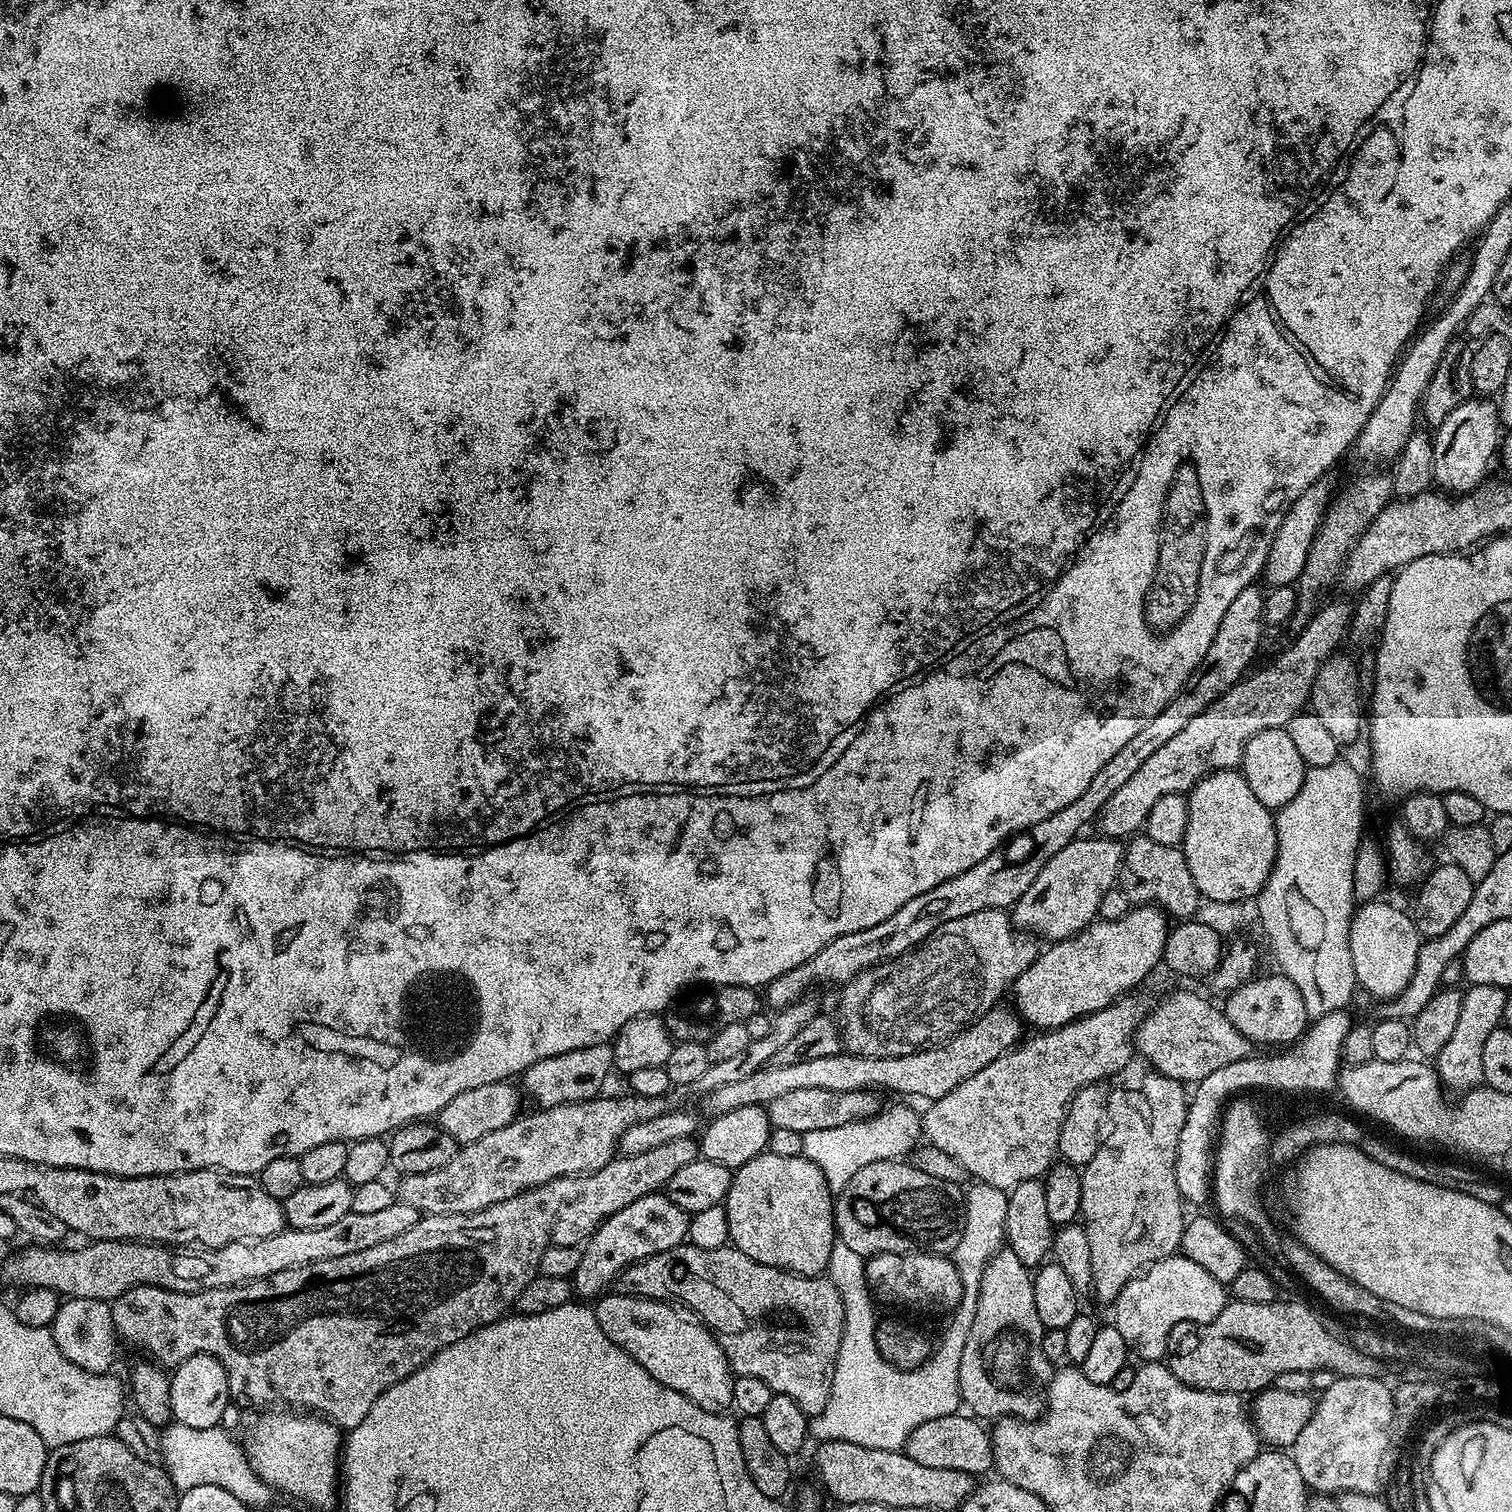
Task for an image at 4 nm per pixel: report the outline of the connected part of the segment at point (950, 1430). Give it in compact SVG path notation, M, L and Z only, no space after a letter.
M968 1414L943 1416L922 1422L922 1426L918 1426L910 1434L903 1451L914 1458L918 1466L934 1466L934 1470L966 1470L973 1478L979 1477L979 1472L993 1467L989 1429L979 1419Z

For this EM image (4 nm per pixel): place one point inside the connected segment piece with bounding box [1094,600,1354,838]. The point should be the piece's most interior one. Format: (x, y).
(1215, 741)

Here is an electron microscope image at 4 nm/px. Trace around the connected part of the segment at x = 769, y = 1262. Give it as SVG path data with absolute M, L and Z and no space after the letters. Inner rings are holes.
M767 1150L750 1158L750 1162L732 1173L730 1190L724 1199L724 1213L728 1223L731 1247L766 1266L784 1268L800 1276L818 1276L828 1271L830 1254L838 1241L834 1211L834 1192L829 1188L822 1170L802 1156L782 1158Z

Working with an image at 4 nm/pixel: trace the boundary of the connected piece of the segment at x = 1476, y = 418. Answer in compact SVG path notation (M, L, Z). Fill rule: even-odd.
M1473 398L1462 402L1446 418L1446 422L1435 425L1431 437L1434 450L1432 478L1437 489L1448 494L1471 494L1485 483L1488 467L1497 459L1502 443L1500 409L1492 398Z

